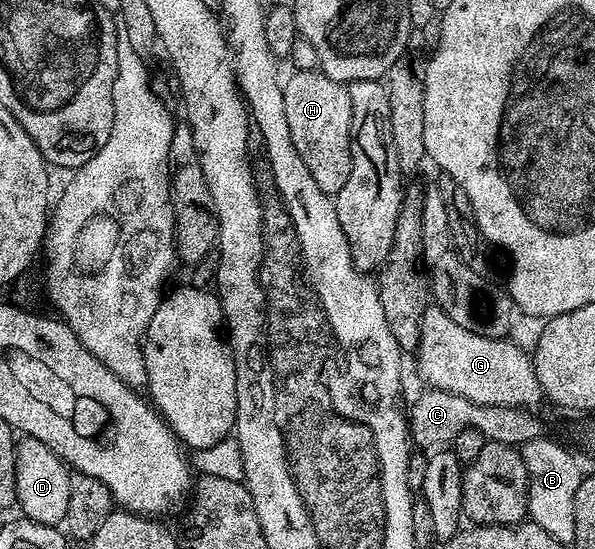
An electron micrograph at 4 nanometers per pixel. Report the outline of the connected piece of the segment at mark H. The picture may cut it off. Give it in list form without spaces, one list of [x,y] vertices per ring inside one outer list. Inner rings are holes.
[[[317,69],[315,71],[297,71],[294,70],[292,83],[288,85],[287,104],[288,118],[290,126],[290,137],[294,141],[294,149],[298,149],[298,157],[302,157],[302,161],[306,165],[306,169],[310,169],[313,174],[314,181],[318,185],[318,189],[322,189],[322,193],[335,196],[342,189],[342,185],[346,185],[346,177],[350,177],[350,169],[352,168],[352,106],[350,105],[350,93],[347,86],[338,81],[334,81],[330,77],[326,77],[324,72]]]

